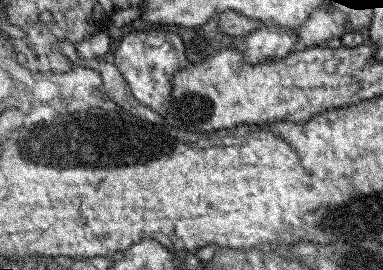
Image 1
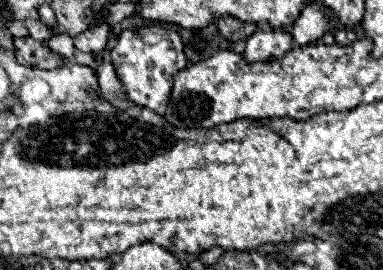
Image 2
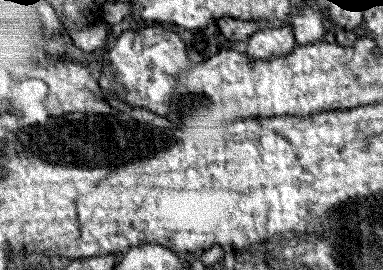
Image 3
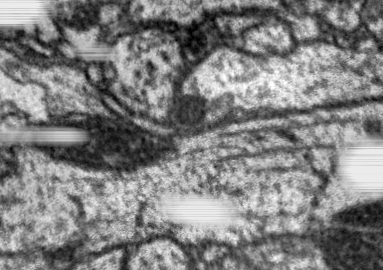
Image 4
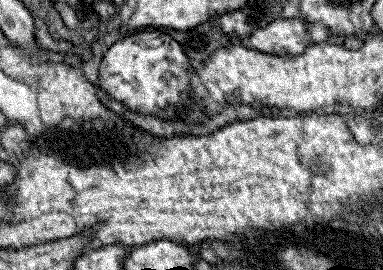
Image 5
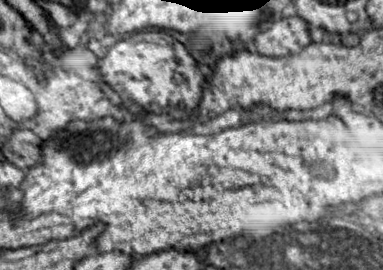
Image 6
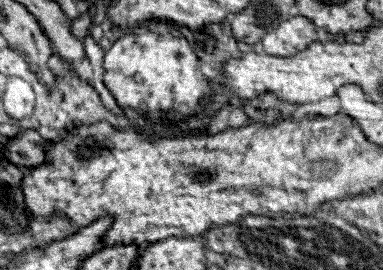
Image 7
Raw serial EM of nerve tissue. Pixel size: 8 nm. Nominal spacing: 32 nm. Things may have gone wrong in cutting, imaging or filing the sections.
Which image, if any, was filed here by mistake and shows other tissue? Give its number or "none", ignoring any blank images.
none

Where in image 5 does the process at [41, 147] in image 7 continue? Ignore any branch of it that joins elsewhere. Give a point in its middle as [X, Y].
[10, 147]

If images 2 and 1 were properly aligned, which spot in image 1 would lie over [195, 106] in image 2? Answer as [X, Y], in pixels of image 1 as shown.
[197, 108]

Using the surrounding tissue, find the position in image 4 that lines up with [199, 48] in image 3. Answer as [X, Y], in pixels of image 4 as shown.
[194, 46]

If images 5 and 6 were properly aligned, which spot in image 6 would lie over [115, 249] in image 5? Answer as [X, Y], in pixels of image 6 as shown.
[114, 259]

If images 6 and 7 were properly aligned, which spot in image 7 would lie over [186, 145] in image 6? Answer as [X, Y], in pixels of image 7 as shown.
[184, 146]

